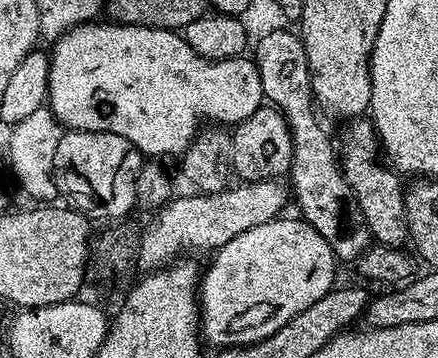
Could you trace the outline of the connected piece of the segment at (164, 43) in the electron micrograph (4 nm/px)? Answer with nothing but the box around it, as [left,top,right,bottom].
[46,19,264,159]

